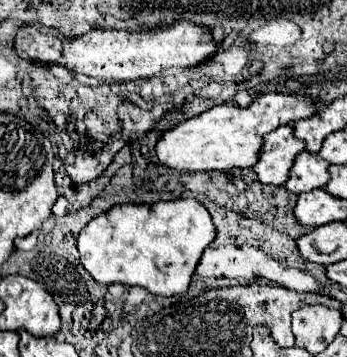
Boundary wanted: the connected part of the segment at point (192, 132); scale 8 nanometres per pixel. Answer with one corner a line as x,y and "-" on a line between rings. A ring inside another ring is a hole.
270,92
258,96
248,108
234,104
214,106
200,116
194,116
162,134
156,144
156,154
164,166
176,170
228,170
228,168
252,168
258,162
262,150
262,136
280,124
296,122
298,118
314,116
318,102
310,96
298,94
280,94

